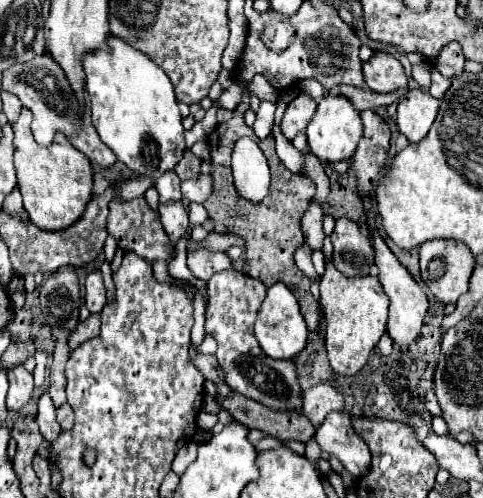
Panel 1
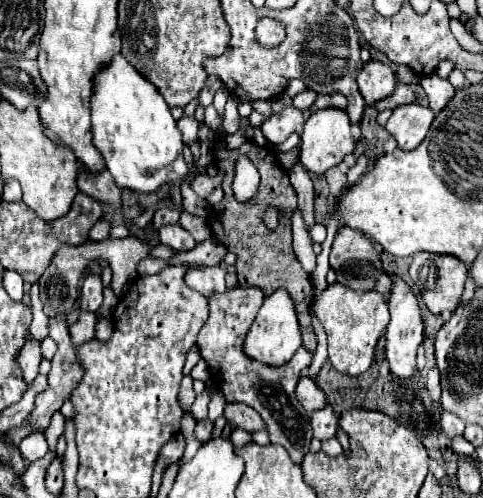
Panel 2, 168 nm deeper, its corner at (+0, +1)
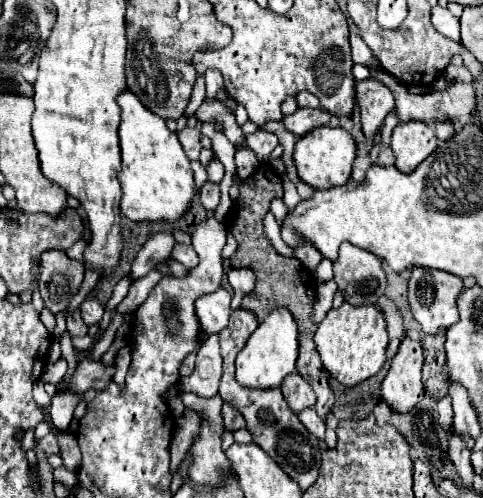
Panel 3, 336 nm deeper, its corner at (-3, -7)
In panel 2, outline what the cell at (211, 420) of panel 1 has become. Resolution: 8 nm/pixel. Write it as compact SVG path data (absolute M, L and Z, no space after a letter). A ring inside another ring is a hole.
M207 382L207 390L203 392L203 394L199 394L197 398L195 398L195 402L193 402L193 406L191 406L191 414L193 414L193 418L199 422L199 420L203 420L203 418L207 418L207 404L209 404L209 386L211 386L211 382Z

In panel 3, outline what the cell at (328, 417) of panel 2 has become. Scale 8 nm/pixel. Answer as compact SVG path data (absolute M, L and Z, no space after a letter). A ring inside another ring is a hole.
M312 406L312 408L304 408L302 412L298 412L298 420L300 420L316 438L324 440L324 430L326 430L326 426L324 426L324 422L318 418L314 406Z

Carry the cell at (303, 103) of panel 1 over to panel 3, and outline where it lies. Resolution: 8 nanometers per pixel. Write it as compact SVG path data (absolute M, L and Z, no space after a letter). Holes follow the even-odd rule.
M258 130L258 132L246 136L246 144L248 144L248 148L256 154L258 162L268 162L270 152L278 146L278 138L276 138L276 134Z

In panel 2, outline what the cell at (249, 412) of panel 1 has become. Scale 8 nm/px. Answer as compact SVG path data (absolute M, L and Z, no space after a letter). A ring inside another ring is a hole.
M229 402L225 406L225 418L227 422L231 422L233 426L239 426L247 432L259 432L259 430L267 430L267 424L263 422L263 418L259 416L259 412L255 412L253 408L249 408L247 404L239 404L239 402Z

